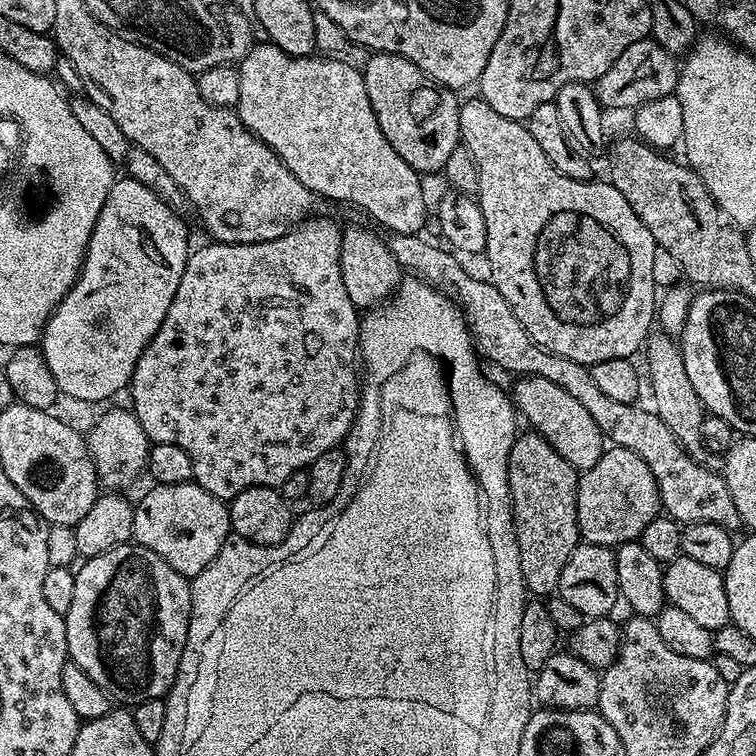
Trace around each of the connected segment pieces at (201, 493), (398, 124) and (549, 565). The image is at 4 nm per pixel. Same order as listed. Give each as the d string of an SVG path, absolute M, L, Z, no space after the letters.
M194 482L178 486L156 484L134 504L132 540L154 550L154 554L170 562L178 574L189 578L202 574L202 570L214 562L214 554L222 550L231 532L228 504Z
M377 52L369 55L366 66L362 70L366 82L366 95L370 97L370 106L374 106L374 118L378 118L378 126L382 126L382 134L386 134L386 142L394 146L415 172L443 173L446 158L461 147L460 139L460 105L456 100L457 93L444 88L437 80L431 80L414 62L402 58L398 54Z
M524 430L517 435L508 455L508 489L512 499L512 521L516 527L518 554L522 562L524 586L536 598L547 598L560 587L562 569L570 562L576 545L581 543L578 526L578 482L580 477L574 466L546 442L538 433Z

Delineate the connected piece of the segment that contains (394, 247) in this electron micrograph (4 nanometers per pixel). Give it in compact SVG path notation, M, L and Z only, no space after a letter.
M392 234L387 237L387 242L405 273L411 274L415 279L423 280L425 284L429 284L437 292L443 292L445 296L458 302L464 323L467 324L469 332L472 333L472 343L477 353L485 361L488 359L490 363L497 364L504 372L520 372L516 374L523 374L525 377L541 376L558 386L562 386L562 390L566 390L566 394L571 394L590 413L590 418L594 418L594 422L598 422L601 432L615 447L634 450L634 454L638 454L638 458L642 458L642 462L646 462L646 466L650 466L650 474L654 474L654 482L658 482L658 494L663 511L673 520L679 522L680 525L713 524L729 530L736 530L736 528L741 527L738 506L734 506L734 498L730 498L730 490L726 486L723 475L719 471L694 462L694 458L690 458L690 454L686 454L686 450L678 442L678 438L674 438L674 434L670 432L670 426L666 426L666 422L662 422L662 418L655 410L648 406L640 408L639 403L617 402L615 398L607 396L594 382L594 374L589 365L579 364L570 358L562 358L558 354L546 350L538 342L534 342L534 338L530 338L530 334L522 326L522 322L518 322L510 302L506 302L506 298L502 298L502 294L498 294L498 290L493 284L487 279L475 280L455 260L457 257L447 247L441 246L439 248L438 245L431 244L430 241L423 240L422 237L423 235L420 234L414 236Z

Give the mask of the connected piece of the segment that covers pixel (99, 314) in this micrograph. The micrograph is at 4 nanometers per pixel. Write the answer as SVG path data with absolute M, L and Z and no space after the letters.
M131 178L123 179L117 179L113 183L110 194L106 194L106 202L98 214L98 222L94 222L94 230L90 234L88 243L88 254L84 258L78 278L72 289L62 298L62 302L58 302L58 306L52 312L52 317L44 323L44 331L38 339L38 347L46 358L46 366L50 366L50 374L54 374L54 382L58 382L61 393L72 400L108 400L111 396L118 395L123 388L125 391L131 385L138 360L142 358L150 341L158 334L158 328L162 326L162 320L166 318L166 312L170 310L174 302L174 294L178 294L178 282L182 282L182 274L186 270L186 262L190 255L188 228L180 217L181 213L170 207L154 190L150 190L150 186L142 186L142 182Z

